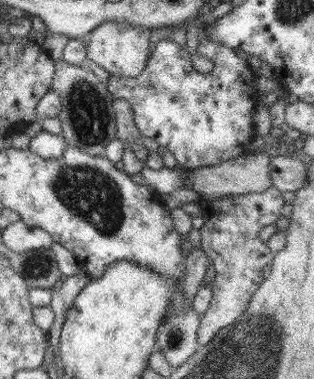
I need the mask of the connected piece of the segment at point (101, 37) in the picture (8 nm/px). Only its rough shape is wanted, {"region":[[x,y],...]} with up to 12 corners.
{"region":[[103,22],[88,58],[110,75],[139,77],[149,28]]}

